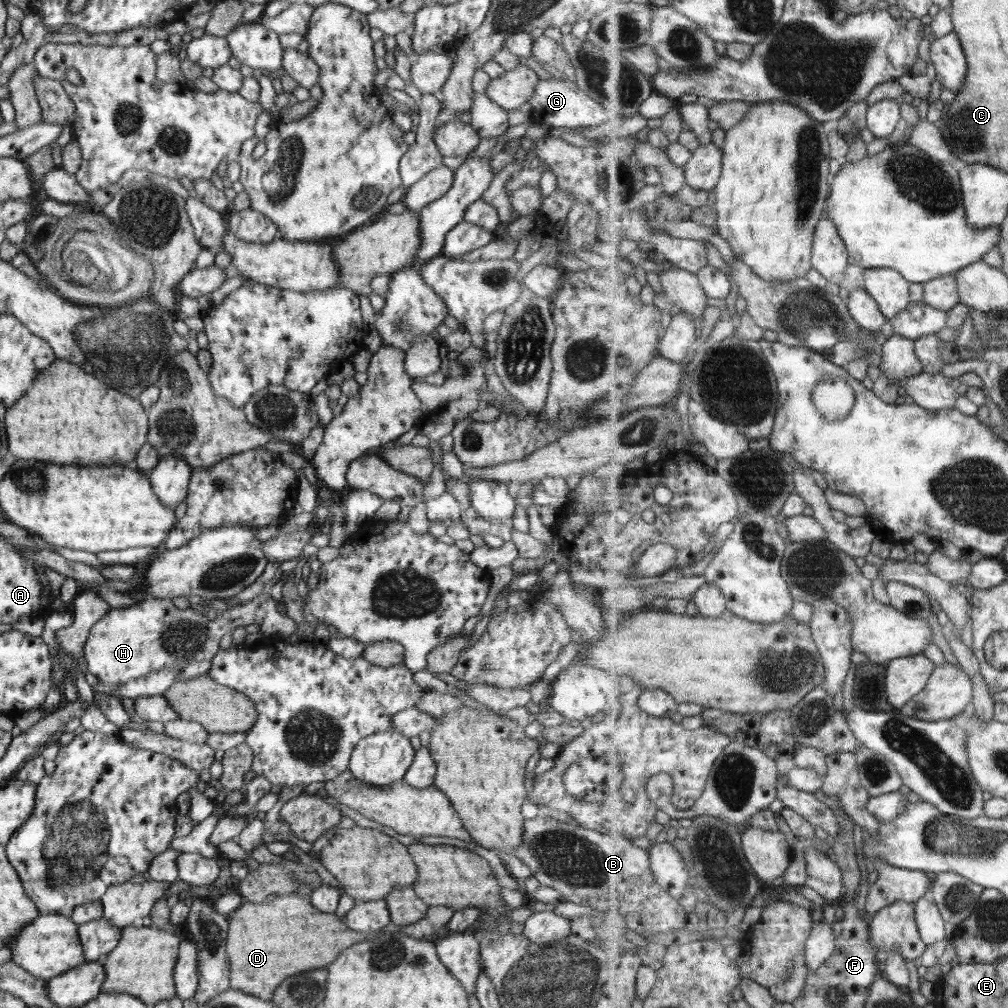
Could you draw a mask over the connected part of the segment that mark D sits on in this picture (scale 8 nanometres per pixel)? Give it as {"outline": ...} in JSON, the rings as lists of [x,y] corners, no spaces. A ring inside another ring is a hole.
{"outline":[[[297,894],[276,897],[269,904],[264,902],[243,904],[228,917],[229,928],[226,938],[226,955],[229,963],[231,988],[272,1001],[272,994],[286,980],[286,976],[328,966],[341,954],[344,948],[368,940],[367,935],[355,932],[347,927],[334,913],[318,911],[310,899],[300,898]]]}

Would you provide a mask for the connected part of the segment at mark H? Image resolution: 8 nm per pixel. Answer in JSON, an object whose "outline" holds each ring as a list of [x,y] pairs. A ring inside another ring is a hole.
{"outline":[[[269,593],[256,596],[250,602],[238,607],[230,607],[218,613],[214,620],[200,615],[198,611],[178,609],[172,599],[144,599],[129,607],[111,608],[100,618],[84,643],[84,660],[88,670],[104,684],[124,684],[129,680],[145,677],[147,674],[168,668],[184,670],[192,662],[204,662],[216,656],[220,648],[220,638],[234,628],[259,624],[268,618],[268,634],[284,632],[291,634],[295,623],[290,617],[282,616],[277,602]]]}

